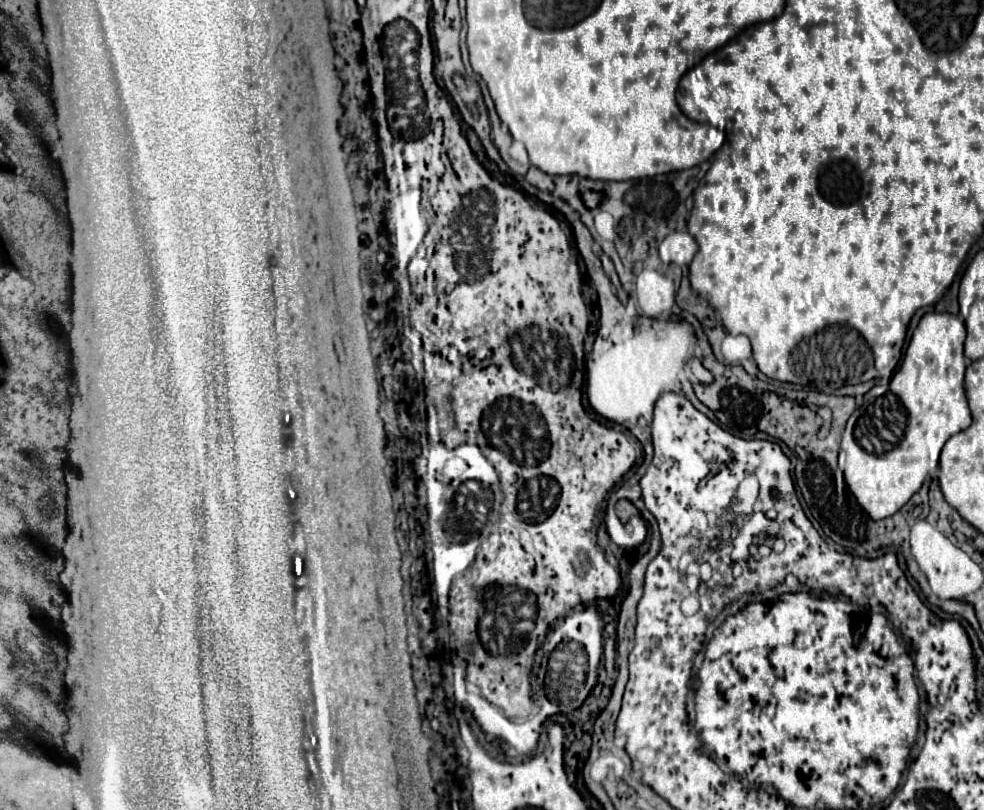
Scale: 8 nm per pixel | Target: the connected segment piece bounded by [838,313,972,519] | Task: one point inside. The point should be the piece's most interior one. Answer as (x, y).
(889, 446)

